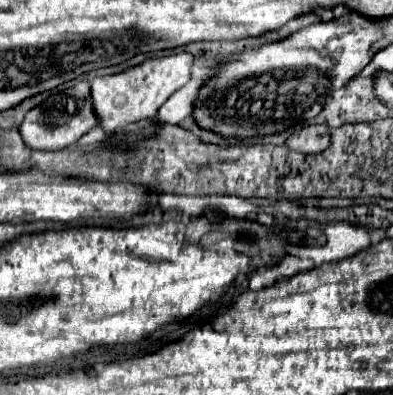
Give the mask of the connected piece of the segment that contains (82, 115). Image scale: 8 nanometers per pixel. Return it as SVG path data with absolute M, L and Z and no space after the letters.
M81 81L71 89L59 91L51 97L47 97L39 107L31 109L21 127L19 133L23 137L23 143L31 149L45 149L45 151L59 151L69 145L75 145L89 129L97 125L97 115L93 113L93 103L91 103L91 93L89 93L89 83Z

